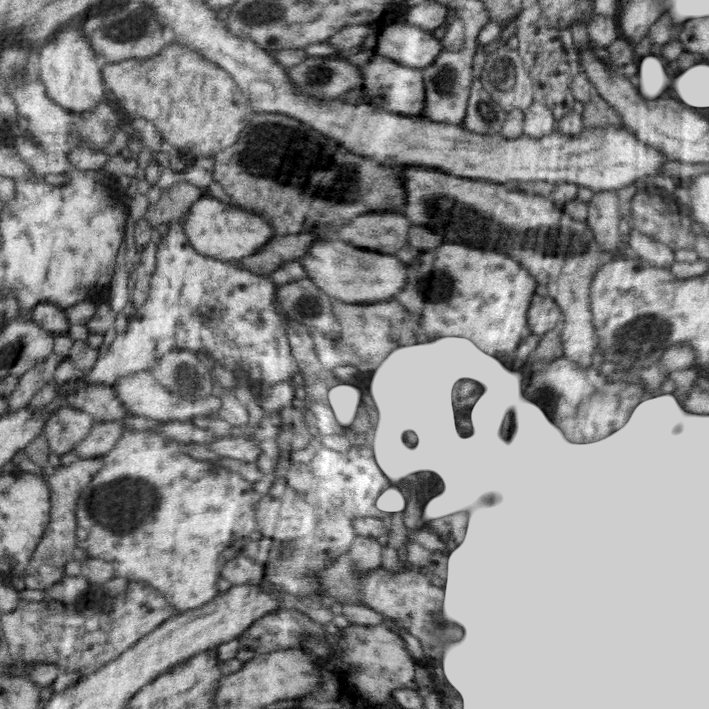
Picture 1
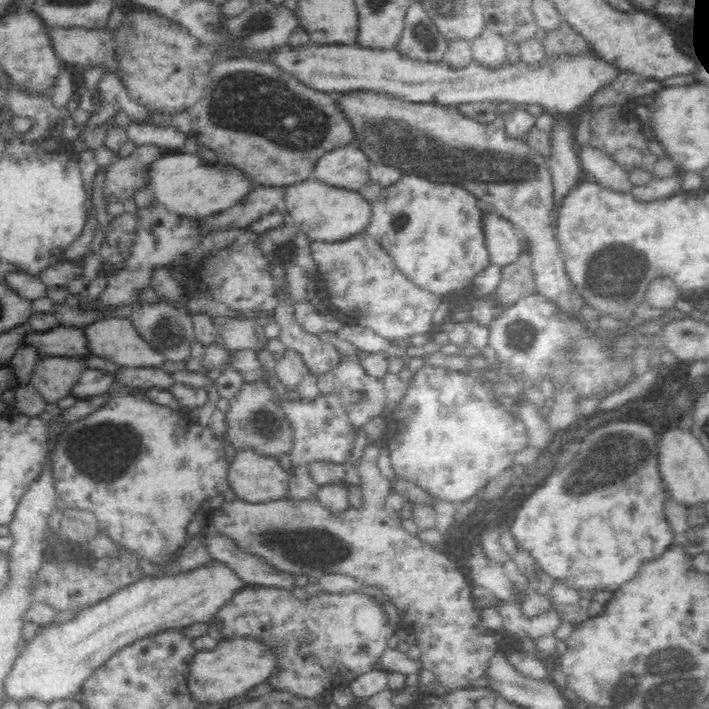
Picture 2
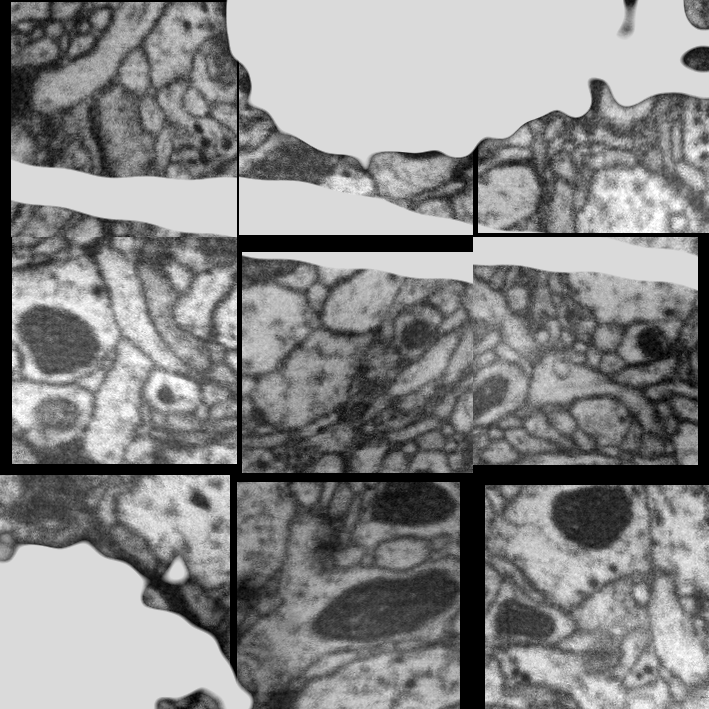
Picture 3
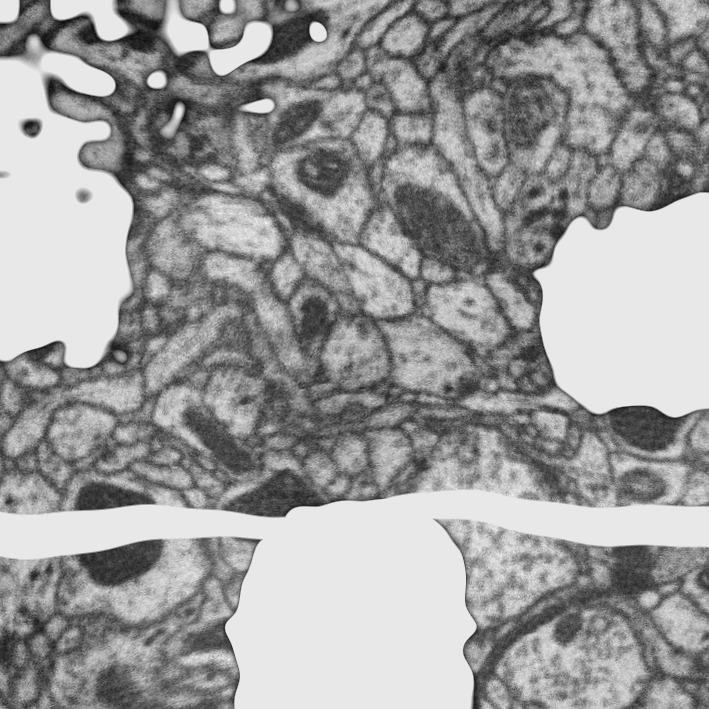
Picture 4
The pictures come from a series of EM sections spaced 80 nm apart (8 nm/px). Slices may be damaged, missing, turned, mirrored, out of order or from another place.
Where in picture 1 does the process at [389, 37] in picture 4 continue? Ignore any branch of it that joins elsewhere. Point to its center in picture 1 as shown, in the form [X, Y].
[407, 46]

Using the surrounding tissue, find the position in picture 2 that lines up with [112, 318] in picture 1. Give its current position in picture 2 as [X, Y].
[83, 275]

